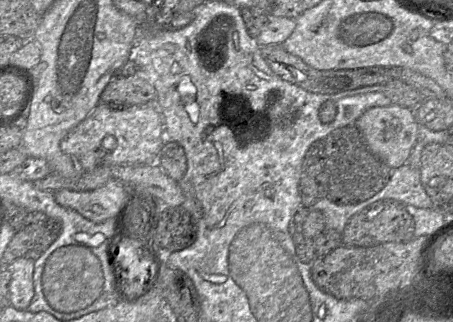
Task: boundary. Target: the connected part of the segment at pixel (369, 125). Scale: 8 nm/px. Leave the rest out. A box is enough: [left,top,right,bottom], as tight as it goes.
[354,104,419,168]

